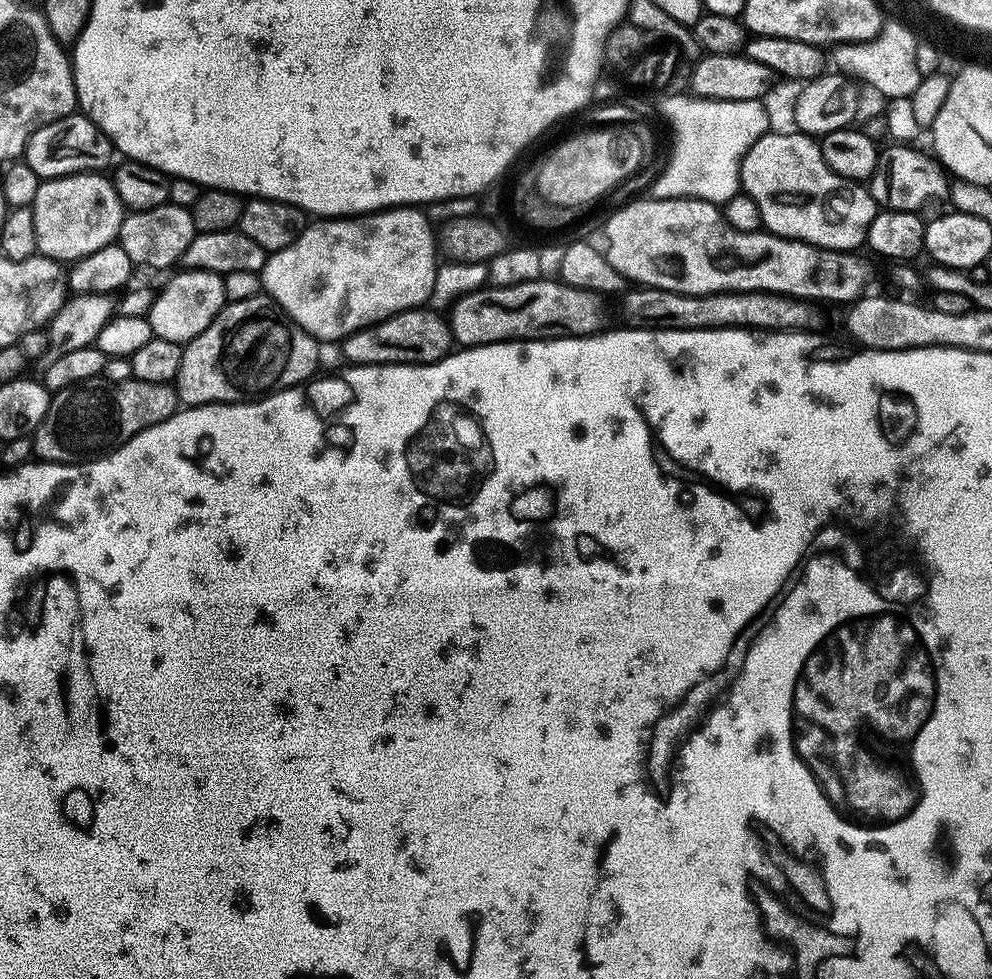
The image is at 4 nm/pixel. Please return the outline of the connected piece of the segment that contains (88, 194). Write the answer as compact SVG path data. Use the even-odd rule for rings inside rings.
M79 172L73 176L41 180L31 209L34 214L37 253L61 262L81 260L86 254L94 254L94 250L102 250L102 246L113 243L120 235L120 227L126 215L124 204L118 198L111 179L100 172Z

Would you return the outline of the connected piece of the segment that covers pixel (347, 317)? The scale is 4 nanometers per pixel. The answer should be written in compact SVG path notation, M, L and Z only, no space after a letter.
M393 206L378 212L369 212L351 218L320 218L315 222L309 223L304 233L298 238L294 238L294 242L290 242L290 246L271 253L265 259L264 269L258 275L263 291L272 299L272 303L277 308L281 308L299 328L310 333L317 342L325 342L324 340L342 342L346 337L353 336L358 330L368 328L371 324L377 324L379 320L385 320L394 314L405 312L411 308L427 305L432 299L437 267L438 253L434 228L427 215L416 206Z

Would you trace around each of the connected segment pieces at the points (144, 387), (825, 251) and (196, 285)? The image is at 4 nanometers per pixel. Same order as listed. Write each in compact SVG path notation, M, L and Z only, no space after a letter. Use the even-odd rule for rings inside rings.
M97 378L87 384L72 384L65 391L55 393L48 401L46 418L30 437L31 455L46 464L78 464L107 456L124 441L134 438L142 430L178 411L178 397L172 384L127 380L112 384Z
M687 198L683 200L647 199L636 200L633 204L628 204L625 208L618 209L609 218L608 225L604 228L604 240L608 243L606 255L610 266L614 266L614 270L618 270L618 274L625 276L633 285L646 288L661 288L662 290L677 292L683 296L705 296L706 294L714 294L715 292L775 292L778 295L792 296L800 300L813 302L823 302L822 300L825 300L828 304L844 304L843 306L851 305L869 291L868 283L872 280L872 264L868 260L863 260L860 256L856 256L860 254L857 254L855 251L839 252L838 250L830 250L829 248L819 248L801 240L787 240L785 236L775 236L773 232L767 230L758 232L734 230L734 226L730 226L730 222L726 222L723 211L717 205L709 202L709 200L690 200Z
M201 268L180 270L164 284L161 292L155 293L147 318L152 327L153 336L166 338L166 342L187 344L189 340L198 338L210 322L225 306L224 278L219 272L207 272Z

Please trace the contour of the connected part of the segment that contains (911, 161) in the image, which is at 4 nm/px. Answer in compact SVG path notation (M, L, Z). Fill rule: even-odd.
M892 142L889 145L889 148L881 147L879 149L872 178L866 184L868 191L871 192L872 197L876 199L877 205L881 209L889 208L890 210L919 213L923 204L928 204L931 200L942 199L943 201L949 195L949 173L945 171L935 155L929 154L927 151L925 151L926 153L919 152L918 149L912 148L916 146L909 146L904 142Z

